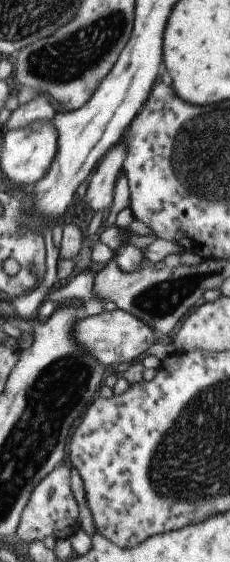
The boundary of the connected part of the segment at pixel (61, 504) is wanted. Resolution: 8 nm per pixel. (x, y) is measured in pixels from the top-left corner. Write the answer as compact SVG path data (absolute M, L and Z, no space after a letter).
M58 466L51 475L44 481L41 481L23 514L21 525L18 529L18 537L32 545L35 541L47 539L49 535L53 535L56 539L70 539L81 530L79 523L79 503L77 499L71 497L73 491L69 487L69 468Z

